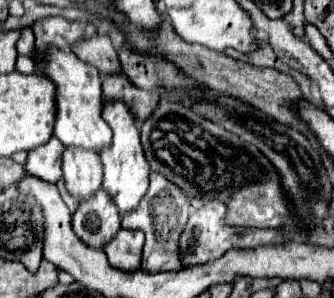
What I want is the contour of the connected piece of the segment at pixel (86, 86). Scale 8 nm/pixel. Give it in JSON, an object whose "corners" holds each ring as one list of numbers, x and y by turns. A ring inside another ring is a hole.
{"corners":[[49,49,45,51,45,59,41,59,41,53,35,51,35,61,43,63,45,75,51,77,57,85,57,121,55,121,55,133,57,139,65,147,81,147,87,151,101,153,101,149,109,147,113,133,111,127,103,119,103,95,101,95,101,79,99,71,77,59,71,49]]}

